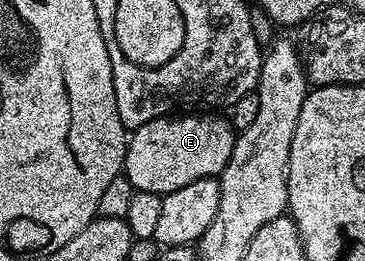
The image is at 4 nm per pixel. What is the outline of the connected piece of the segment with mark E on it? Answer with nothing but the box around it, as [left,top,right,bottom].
[123,114,237,194]

